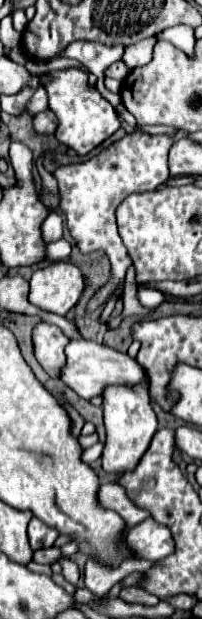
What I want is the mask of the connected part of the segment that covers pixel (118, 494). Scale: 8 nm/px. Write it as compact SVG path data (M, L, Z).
M107 483L107 485L101 485L99 489L99 499L101 499L101 505L117 511L127 527L135 527L137 523L145 521L149 517L149 511L137 507L127 495L125 495L125 487L121 487L119 483Z

